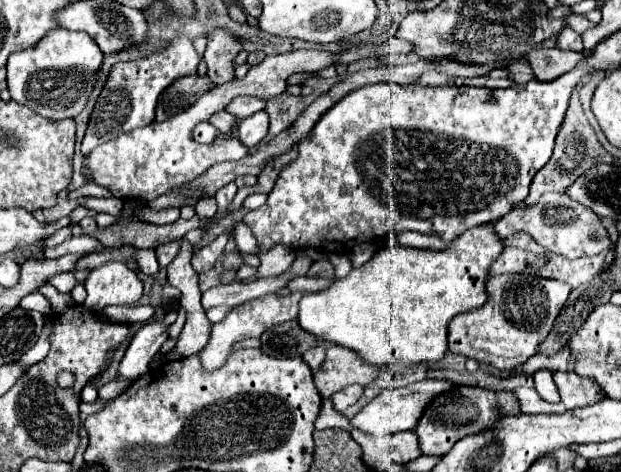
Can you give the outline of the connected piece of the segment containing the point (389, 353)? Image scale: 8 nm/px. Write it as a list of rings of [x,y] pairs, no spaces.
[[[493,224],[467,230],[443,250],[417,250],[401,246],[383,248],[361,268],[353,268],[341,280],[333,280],[327,290],[303,296],[299,302],[299,324],[303,330],[327,342],[359,352],[367,364],[409,366],[419,362],[439,362],[447,352],[449,320],[459,312],[481,308],[487,302],[485,282],[489,276],[489,266],[503,252],[503,248],[505,240],[495,234]]]

